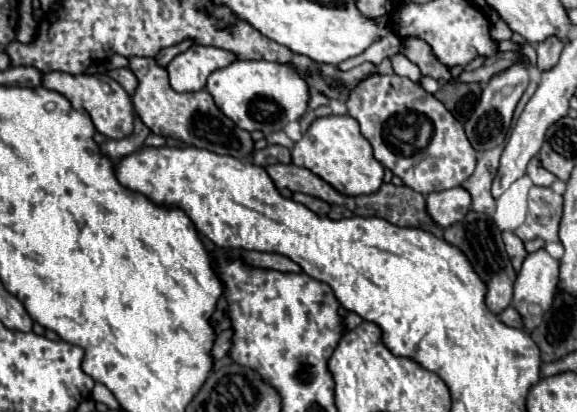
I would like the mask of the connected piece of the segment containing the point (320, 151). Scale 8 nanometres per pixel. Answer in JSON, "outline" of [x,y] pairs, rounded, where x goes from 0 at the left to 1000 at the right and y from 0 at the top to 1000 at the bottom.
{"outline":[[[608,282],[549,286],[525,325],[525,335],[511,350],[504,379],[511,403],[539,413],[594,476],[615,481],[646,471],[664,447],[664,403],[650,388],[643,350],[626,330],[619,291],[612,291]]]}

